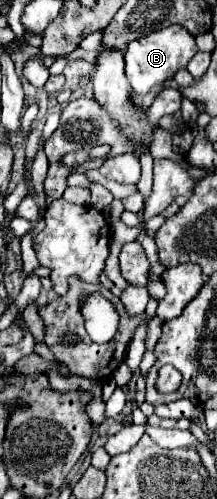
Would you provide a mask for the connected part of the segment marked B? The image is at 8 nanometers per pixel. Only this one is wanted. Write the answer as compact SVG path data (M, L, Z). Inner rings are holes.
M167 26L157 32L151 32L139 40L129 42L125 50L125 74L131 84L131 88L137 94L147 94L153 86L163 84L167 78L173 78L173 74L179 68L185 68L187 62L195 56L197 44L195 36L189 34L183 26Z

